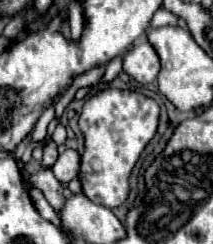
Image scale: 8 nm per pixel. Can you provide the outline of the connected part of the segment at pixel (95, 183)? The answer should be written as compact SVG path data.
M103 89L87 97L79 115L79 127L85 135L85 153L81 155L79 181L83 193L97 205L115 209L129 197L129 175L147 143L157 133L159 105L137 91Z

